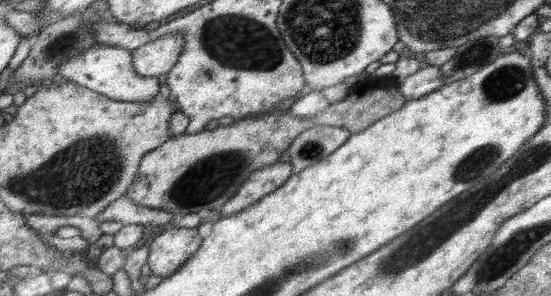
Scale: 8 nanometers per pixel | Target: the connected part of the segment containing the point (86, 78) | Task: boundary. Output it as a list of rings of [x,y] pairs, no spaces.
[[[105,43],[92,44],[79,56],[68,58],[58,66],[58,74],[69,81],[91,90],[100,92],[113,100],[127,102],[147,102],[159,93],[157,76],[141,76],[135,72],[132,63],[132,51],[119,46],[109,46]]]

